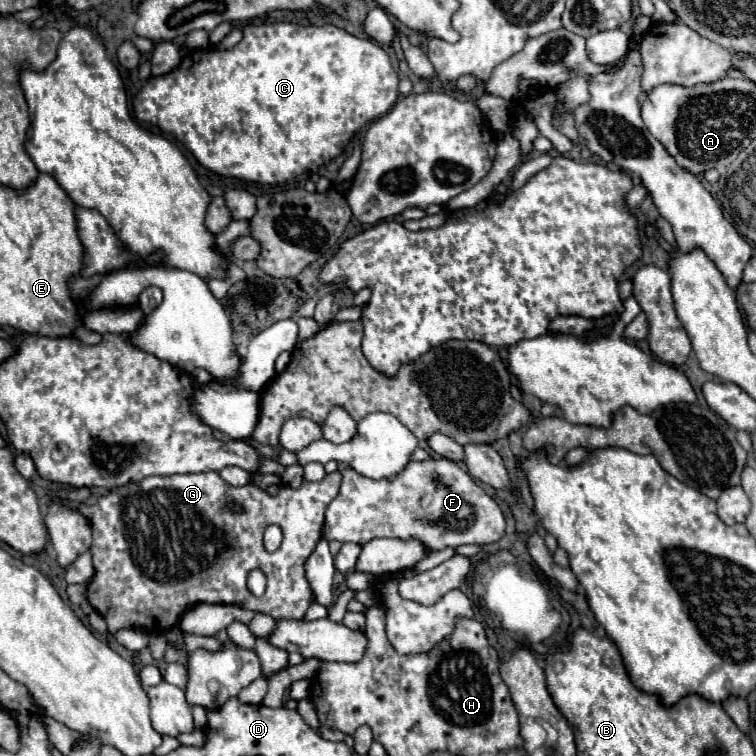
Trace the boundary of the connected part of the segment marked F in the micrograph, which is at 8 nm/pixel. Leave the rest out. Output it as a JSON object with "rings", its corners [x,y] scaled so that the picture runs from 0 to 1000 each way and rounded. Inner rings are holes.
{"rings":[[[563,608],[563,611],[542,611],[524,635],[487,635],[476,630],[471,622],[460,619],[452,624],[450,653],[439,661],[431,675],[429,690],[429,712],[447,717],[471,717],[481,721],[495,712],[553,712],[563,720],[566,728],[585,728],[590,722],[611,722],[611,720],[651,720],[667,709],[669,690],[661,669],[622,635],[619,624],[598,608]]]}

